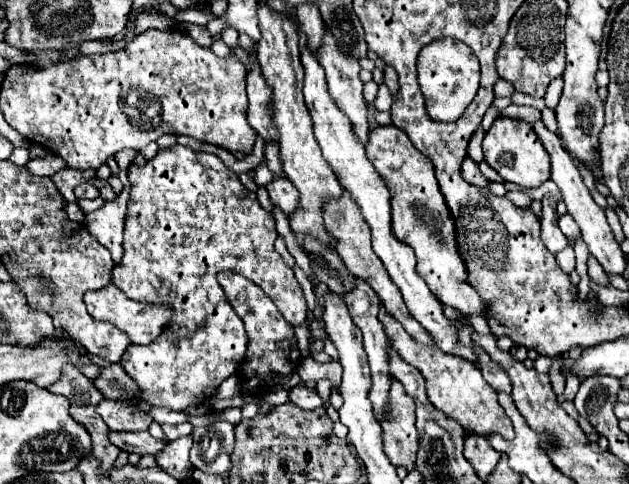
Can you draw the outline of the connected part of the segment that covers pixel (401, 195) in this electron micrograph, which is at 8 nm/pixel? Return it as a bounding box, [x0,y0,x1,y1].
[365,125,483,315]

